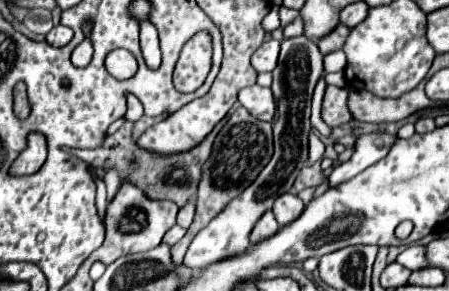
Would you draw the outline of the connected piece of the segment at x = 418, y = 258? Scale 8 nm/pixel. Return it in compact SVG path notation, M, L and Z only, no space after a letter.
M411 244L411 246L407 246L407 248L397 256L397 262L399 262L401 266L409 268L411 272L423 270L423 268L429 266L429 262L427 262L427 258L425 258L425 246L421 246L421 244Z

